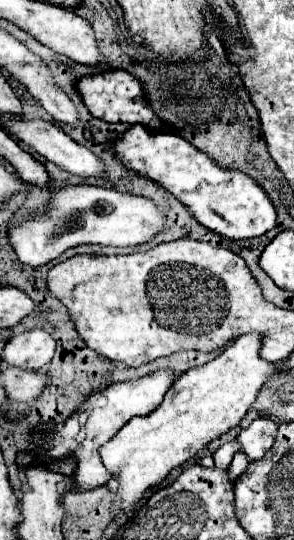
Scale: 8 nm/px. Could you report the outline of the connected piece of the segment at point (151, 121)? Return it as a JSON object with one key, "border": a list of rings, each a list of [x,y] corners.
{"border":[[[106,70],[106,72],[94,74],[94,76],[84,76],[76,82],[76,90],[82,96],[82,102],[88,108],[88,112],[92,116],[96,116],[98,120],[124,122],[124,124],[142,124],[150,130],[164,130],[164,124],[150,110],[140,82],[124,70]]]}

